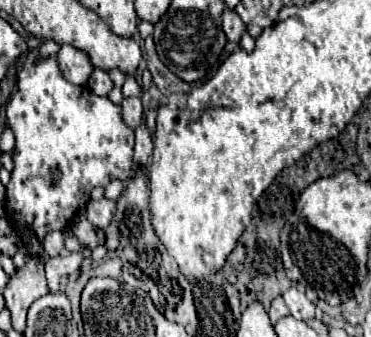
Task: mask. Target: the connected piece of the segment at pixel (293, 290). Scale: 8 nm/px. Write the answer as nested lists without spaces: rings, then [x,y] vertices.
[[[304,278],[295,286],[291,286],[282,294],[288,310],[298,320],[310,320],[316,316],[316,306],[306,297],[307,282]]]

